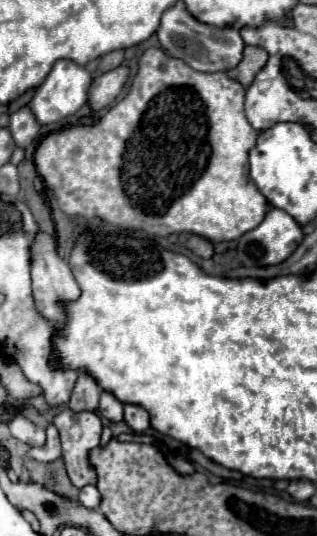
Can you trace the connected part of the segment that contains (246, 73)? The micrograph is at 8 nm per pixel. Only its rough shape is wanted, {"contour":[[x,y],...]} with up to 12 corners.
{"contour":[[246,46],[238,68],[228,78],[248,88],[266,66],[266,50]]}

